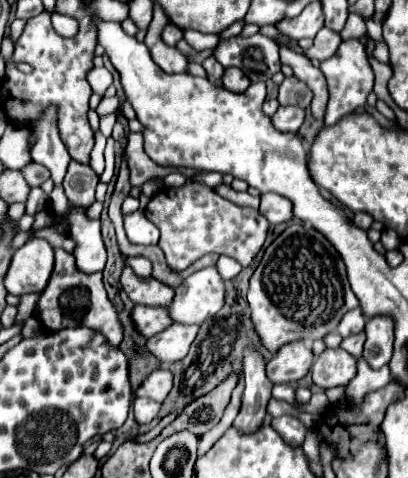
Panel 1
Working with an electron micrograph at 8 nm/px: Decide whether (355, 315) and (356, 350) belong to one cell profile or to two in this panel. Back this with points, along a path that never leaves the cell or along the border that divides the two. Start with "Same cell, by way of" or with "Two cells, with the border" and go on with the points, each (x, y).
Two cells, with the border (343, 338), (348, 338), (352, 335), (360, 334), (363, 330), (365, 330)

